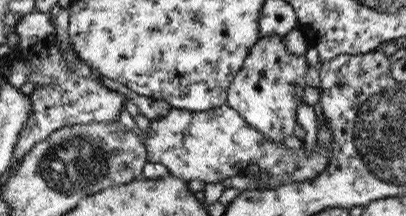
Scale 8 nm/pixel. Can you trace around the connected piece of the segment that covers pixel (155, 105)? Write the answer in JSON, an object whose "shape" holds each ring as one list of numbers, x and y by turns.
{"shape":[[96,76,95,80,97,80,98,84,105,86,105,88,118,92,130,99,131,103,137,107,139,113,142,113,149,121,167,115,167,112,171,109,170,105,163,100,155,100,139,95,125,87,122,83,119,83,119,81,113,81,113,79,107,79,107,77,103,76]]}

